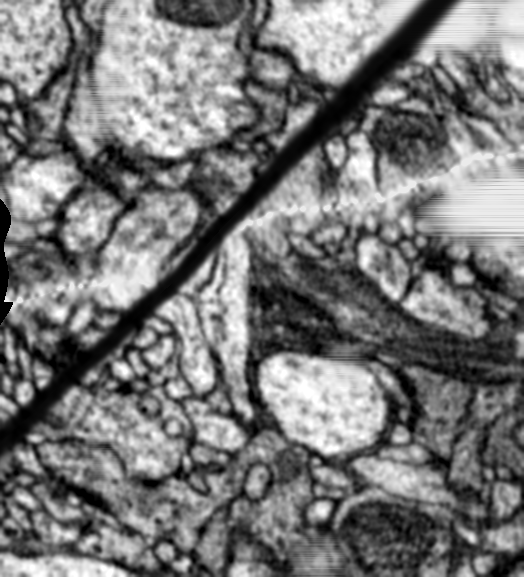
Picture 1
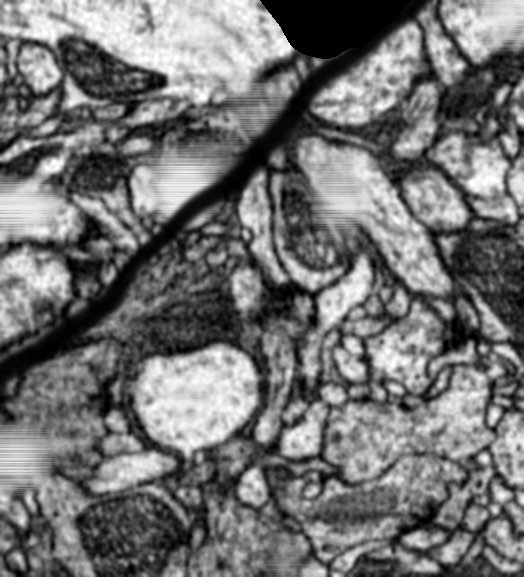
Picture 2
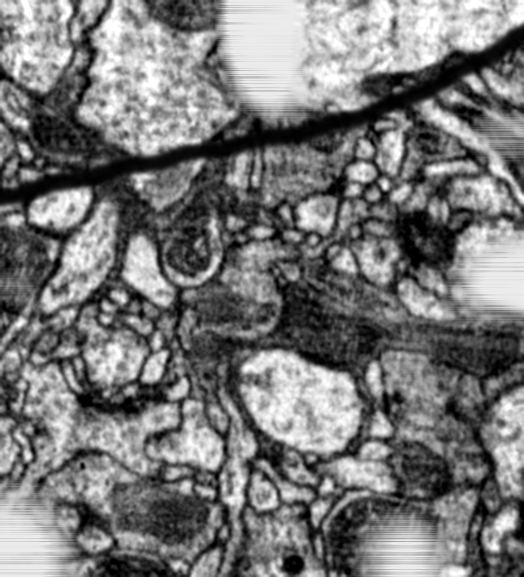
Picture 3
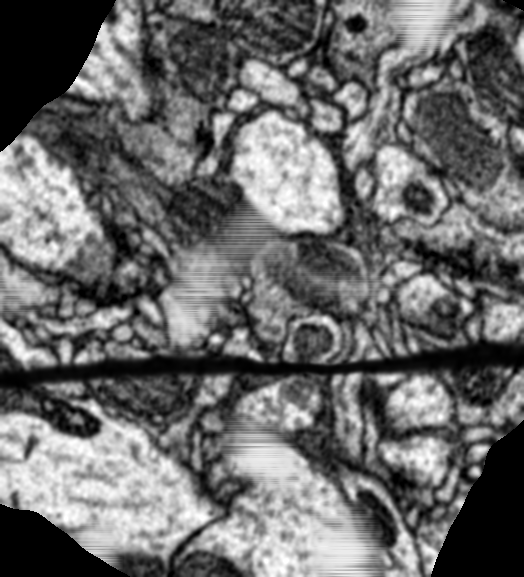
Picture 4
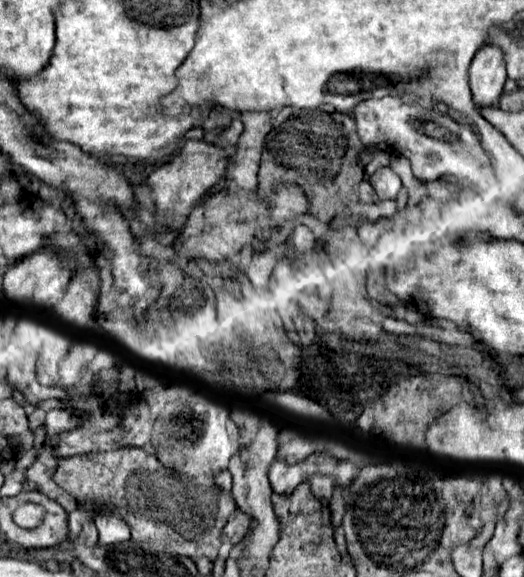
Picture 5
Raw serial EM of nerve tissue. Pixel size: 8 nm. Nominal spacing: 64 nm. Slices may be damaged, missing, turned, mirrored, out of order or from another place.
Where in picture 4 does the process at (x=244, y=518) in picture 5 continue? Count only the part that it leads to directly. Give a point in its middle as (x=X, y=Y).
(x=415, y=77)

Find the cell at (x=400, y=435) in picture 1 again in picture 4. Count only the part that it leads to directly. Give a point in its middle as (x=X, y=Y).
(x=222, y=122)

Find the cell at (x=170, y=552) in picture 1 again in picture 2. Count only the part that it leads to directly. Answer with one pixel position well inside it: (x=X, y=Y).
(x=343, y=563)

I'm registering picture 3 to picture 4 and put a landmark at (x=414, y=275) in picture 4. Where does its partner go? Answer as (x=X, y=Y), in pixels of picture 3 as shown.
(x=139, y=376)

